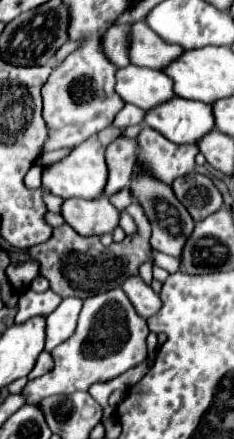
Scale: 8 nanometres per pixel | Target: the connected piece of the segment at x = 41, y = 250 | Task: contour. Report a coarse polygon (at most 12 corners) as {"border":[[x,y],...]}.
{"border":[[125,209],[139,233],[103,247],[55,227],[27,253],[59,297],[119,287],[151,261],[151,223]]}

